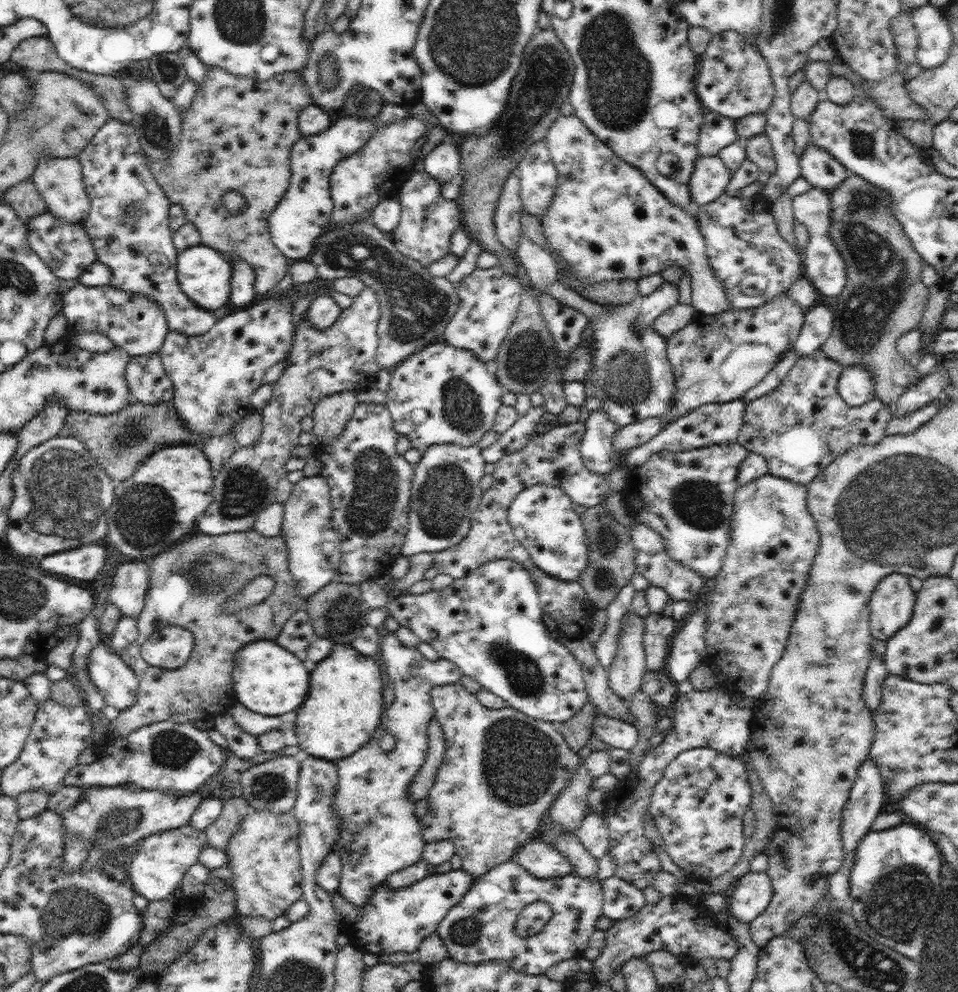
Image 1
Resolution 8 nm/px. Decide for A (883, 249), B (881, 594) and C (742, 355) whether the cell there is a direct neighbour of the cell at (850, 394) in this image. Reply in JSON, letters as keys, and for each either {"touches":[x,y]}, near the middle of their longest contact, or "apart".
{"A":{"touches":[869,373]},"B":"apart","C":"apart"}

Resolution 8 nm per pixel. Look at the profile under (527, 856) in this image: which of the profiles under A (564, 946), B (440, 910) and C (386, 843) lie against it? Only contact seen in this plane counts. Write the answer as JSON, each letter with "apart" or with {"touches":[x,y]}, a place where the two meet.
{"A":{"touches":[535,875]},"B":"apart","C":"apart"}

